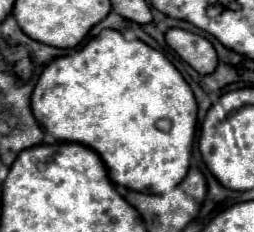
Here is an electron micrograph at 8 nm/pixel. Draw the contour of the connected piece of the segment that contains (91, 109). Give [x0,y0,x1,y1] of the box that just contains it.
[32,30,198,194]

